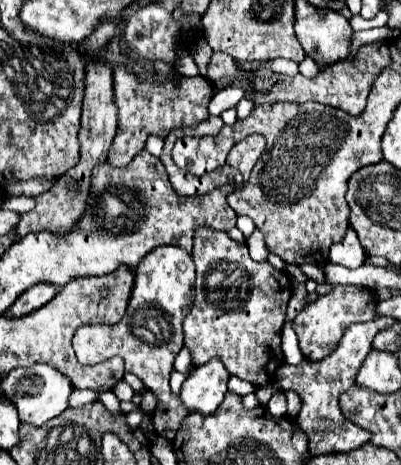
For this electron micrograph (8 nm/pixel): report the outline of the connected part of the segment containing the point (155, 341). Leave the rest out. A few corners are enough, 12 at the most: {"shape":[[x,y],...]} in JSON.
{"shape":[[147,254],[117,326],[79,326],[77,360],[125,360],[157,396],[157,434],[189,414],[169,388],[193,306],[193,258]]}

